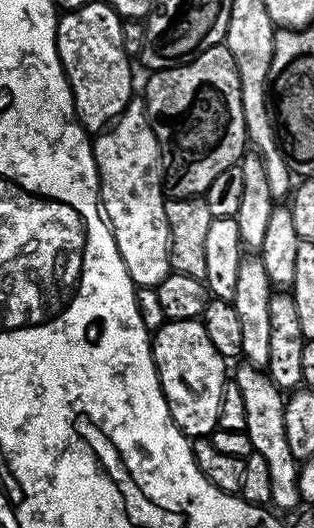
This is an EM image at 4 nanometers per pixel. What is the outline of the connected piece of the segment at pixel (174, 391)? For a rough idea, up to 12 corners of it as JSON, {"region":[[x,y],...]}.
{"region":[[163,320],[154,366],[176,427],[218,428],[228,383],[201,320]]}

